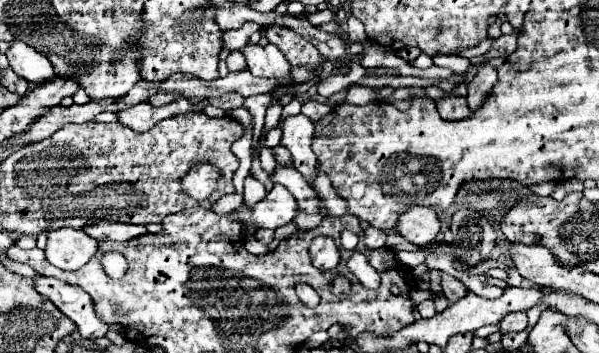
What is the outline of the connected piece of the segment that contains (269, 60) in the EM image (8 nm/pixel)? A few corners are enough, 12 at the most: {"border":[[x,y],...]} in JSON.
{"border":[[272,43],[246,45],[242,53],[254,77],[282,79],[288,87],[292,65]]}

